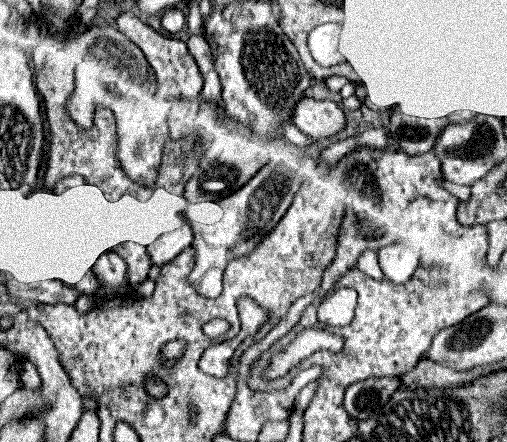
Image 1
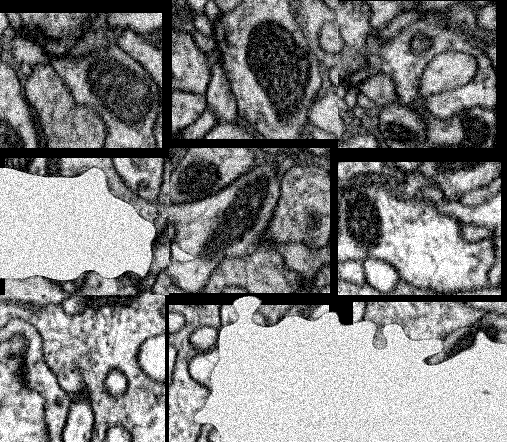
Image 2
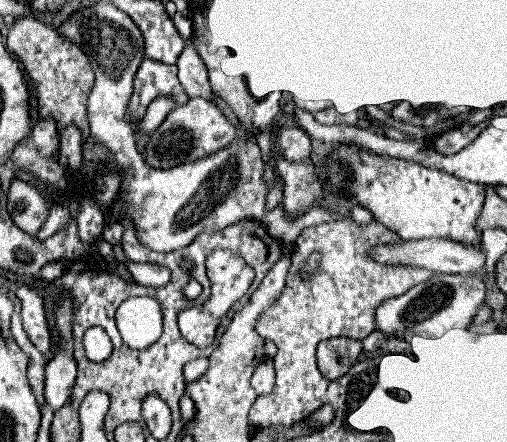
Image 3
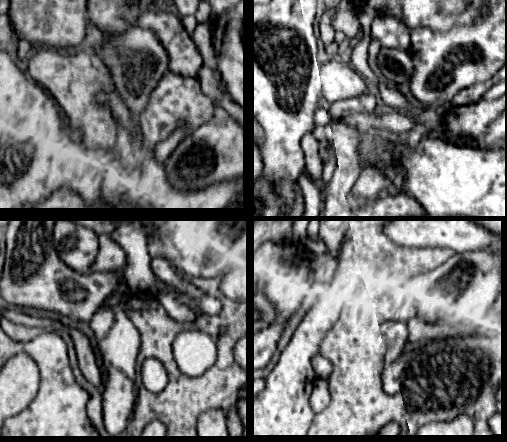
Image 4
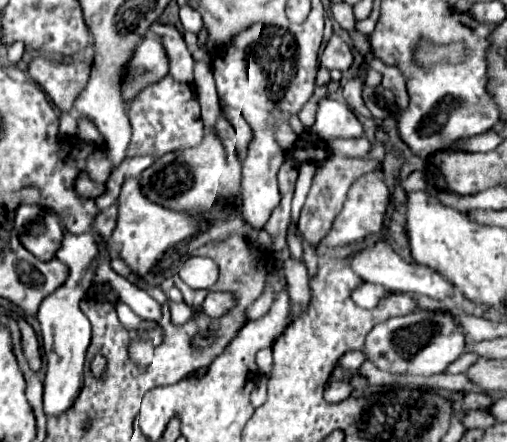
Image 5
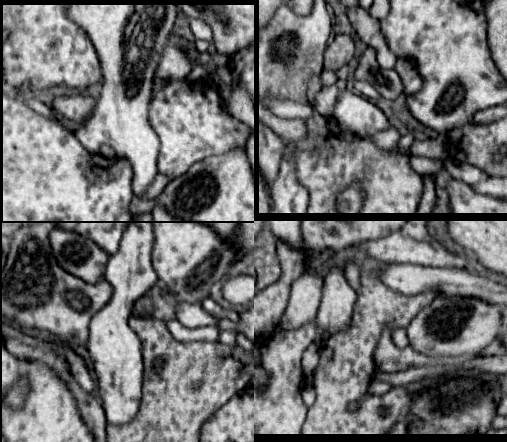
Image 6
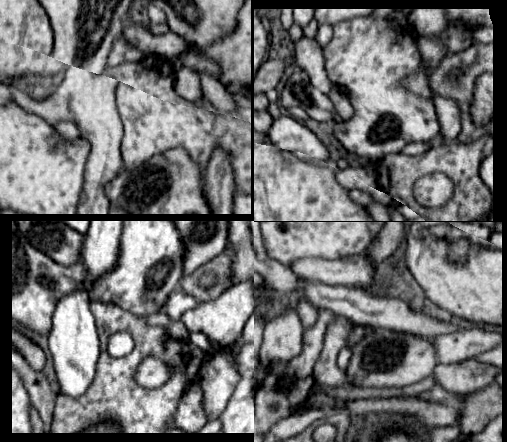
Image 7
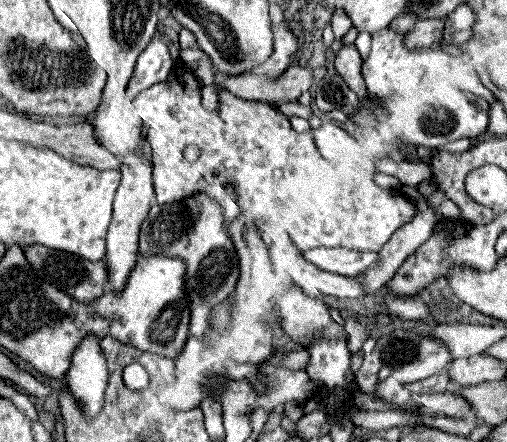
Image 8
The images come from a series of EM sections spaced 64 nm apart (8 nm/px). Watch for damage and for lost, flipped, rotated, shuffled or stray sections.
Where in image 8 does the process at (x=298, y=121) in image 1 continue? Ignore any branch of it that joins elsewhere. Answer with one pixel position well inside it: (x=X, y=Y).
(x=336, y=146)

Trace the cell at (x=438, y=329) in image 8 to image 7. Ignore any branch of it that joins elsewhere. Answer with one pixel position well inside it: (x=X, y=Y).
(x=452, y=347)

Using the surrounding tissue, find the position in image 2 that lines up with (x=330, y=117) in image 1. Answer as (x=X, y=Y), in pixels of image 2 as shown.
(x=337, y=110)

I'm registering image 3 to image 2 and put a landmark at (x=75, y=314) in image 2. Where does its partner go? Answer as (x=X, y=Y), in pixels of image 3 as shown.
(x=53, y=275)

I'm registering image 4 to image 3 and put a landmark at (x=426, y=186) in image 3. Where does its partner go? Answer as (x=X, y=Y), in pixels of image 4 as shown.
(x=455, y=162)

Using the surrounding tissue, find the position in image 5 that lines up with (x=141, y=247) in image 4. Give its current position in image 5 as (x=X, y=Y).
(x=101, y=240)

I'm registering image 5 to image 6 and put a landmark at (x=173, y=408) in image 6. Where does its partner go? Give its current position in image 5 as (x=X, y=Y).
(x=113, y=398)

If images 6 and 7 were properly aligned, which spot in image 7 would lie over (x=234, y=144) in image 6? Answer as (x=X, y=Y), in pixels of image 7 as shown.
(x=197, y=135)

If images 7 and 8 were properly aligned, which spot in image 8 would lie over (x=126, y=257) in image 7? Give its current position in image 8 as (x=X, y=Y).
(x=142, y=291)

